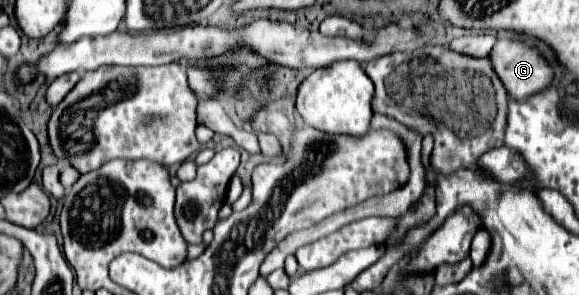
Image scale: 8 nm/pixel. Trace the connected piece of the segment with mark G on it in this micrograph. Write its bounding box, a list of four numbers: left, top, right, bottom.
[489,39,553,101]

